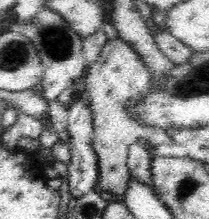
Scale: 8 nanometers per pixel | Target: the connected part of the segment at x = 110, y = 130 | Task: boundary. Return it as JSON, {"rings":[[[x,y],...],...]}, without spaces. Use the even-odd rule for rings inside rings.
{"rings":[[[118,36],[116,39],[108,40],[100,57],[88,64],[83,80],[87,83],[85,90],[90,98],[95,134],[93,149],[97,154],[100,168],[97,190],[124,194],[129,189],[131,181],[127,158],[136,140],[143,138],[144,141],[148,141],[150,149],[175,144],[168,132],[158,130],[154,126],[142,126],[138,119],[132,118],[129,111],[132,104],[139,104],[149,92],[152,80],[150,68],[144,64],[144,58],[130,46],[130,43]]]}

